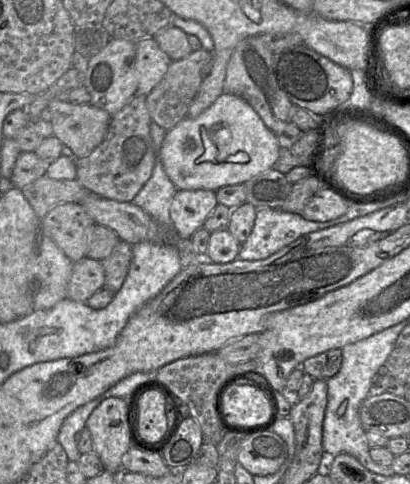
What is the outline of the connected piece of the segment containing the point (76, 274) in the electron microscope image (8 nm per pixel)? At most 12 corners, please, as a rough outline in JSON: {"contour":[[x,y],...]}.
{"contour":[[99,260],[73,263],[67,298],[86,302],[104,287]]}

